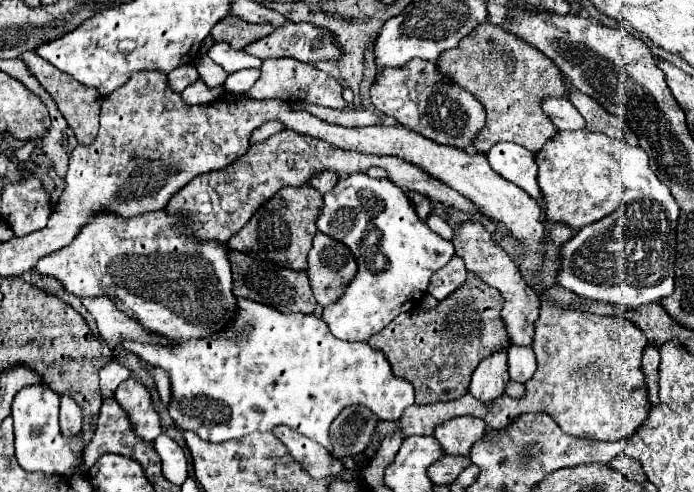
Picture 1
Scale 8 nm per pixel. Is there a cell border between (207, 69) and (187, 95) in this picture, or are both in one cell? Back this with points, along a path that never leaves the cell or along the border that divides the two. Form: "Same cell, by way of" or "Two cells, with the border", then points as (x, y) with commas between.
Two cells, with the border (199, 79), (206, 86), (208, 86), (208, 88), (216, 89), (219, 87), (224, 87)

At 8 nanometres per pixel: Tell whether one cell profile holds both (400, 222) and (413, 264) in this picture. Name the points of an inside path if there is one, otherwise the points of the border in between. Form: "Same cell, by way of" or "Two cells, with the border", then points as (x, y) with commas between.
Same cell, by way of (394, 248)

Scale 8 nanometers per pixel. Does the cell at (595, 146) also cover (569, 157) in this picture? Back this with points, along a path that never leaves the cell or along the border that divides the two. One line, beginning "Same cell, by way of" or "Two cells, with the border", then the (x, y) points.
Same cell, by way of (590, 145)

